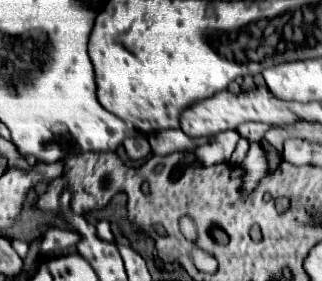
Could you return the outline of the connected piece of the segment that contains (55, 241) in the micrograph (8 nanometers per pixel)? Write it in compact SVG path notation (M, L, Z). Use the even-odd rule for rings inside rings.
M50 228L40 242L40 256L46 258L58 250L66 250L70 246L76 246L80 242L80 236L72 230L60 230L60 228Z

